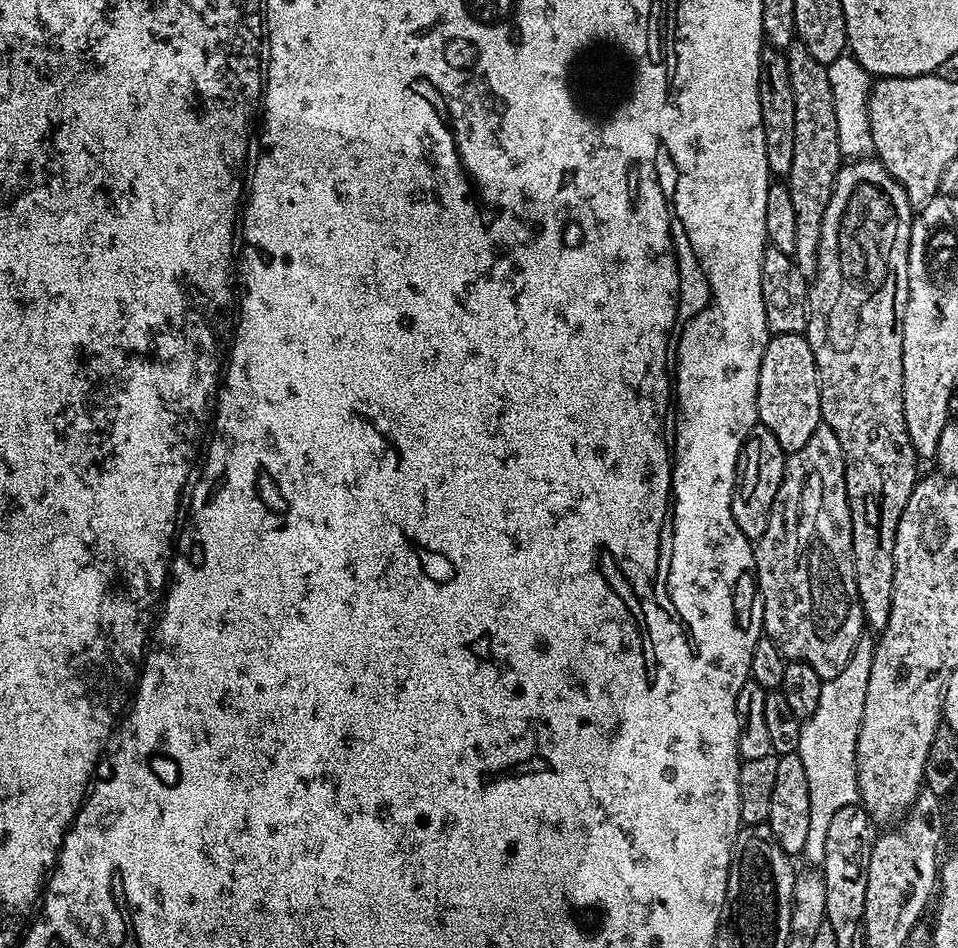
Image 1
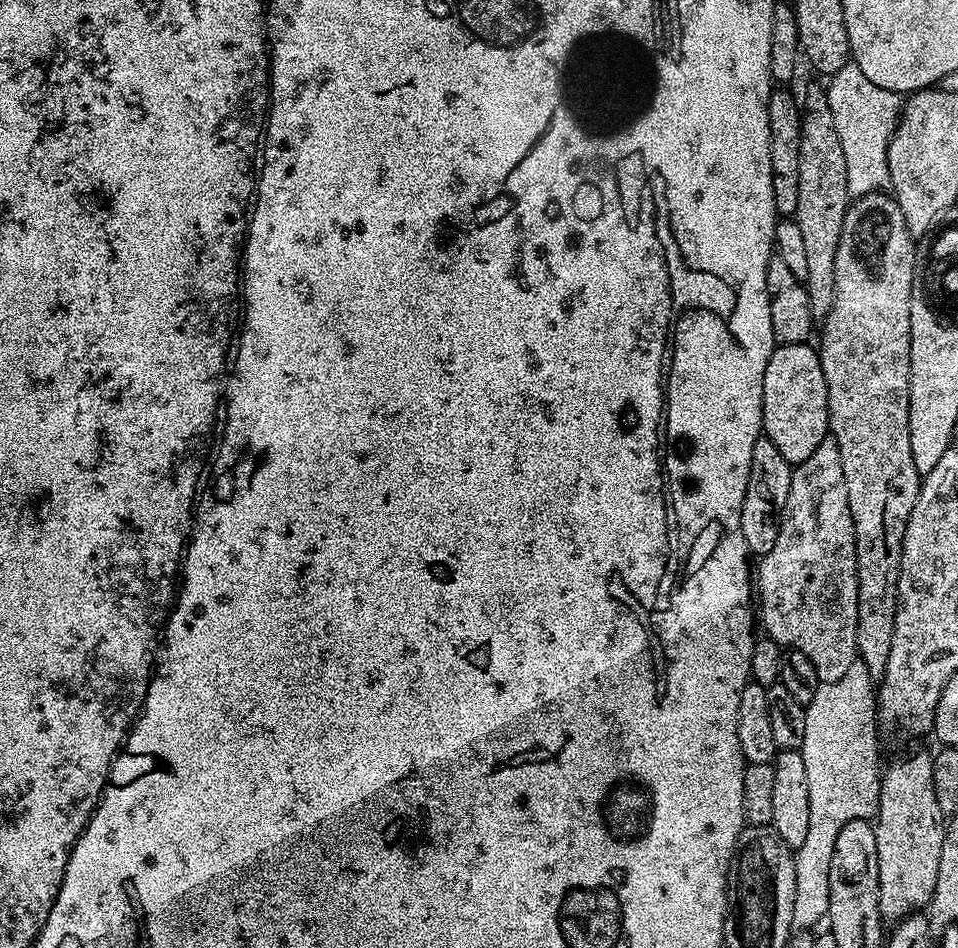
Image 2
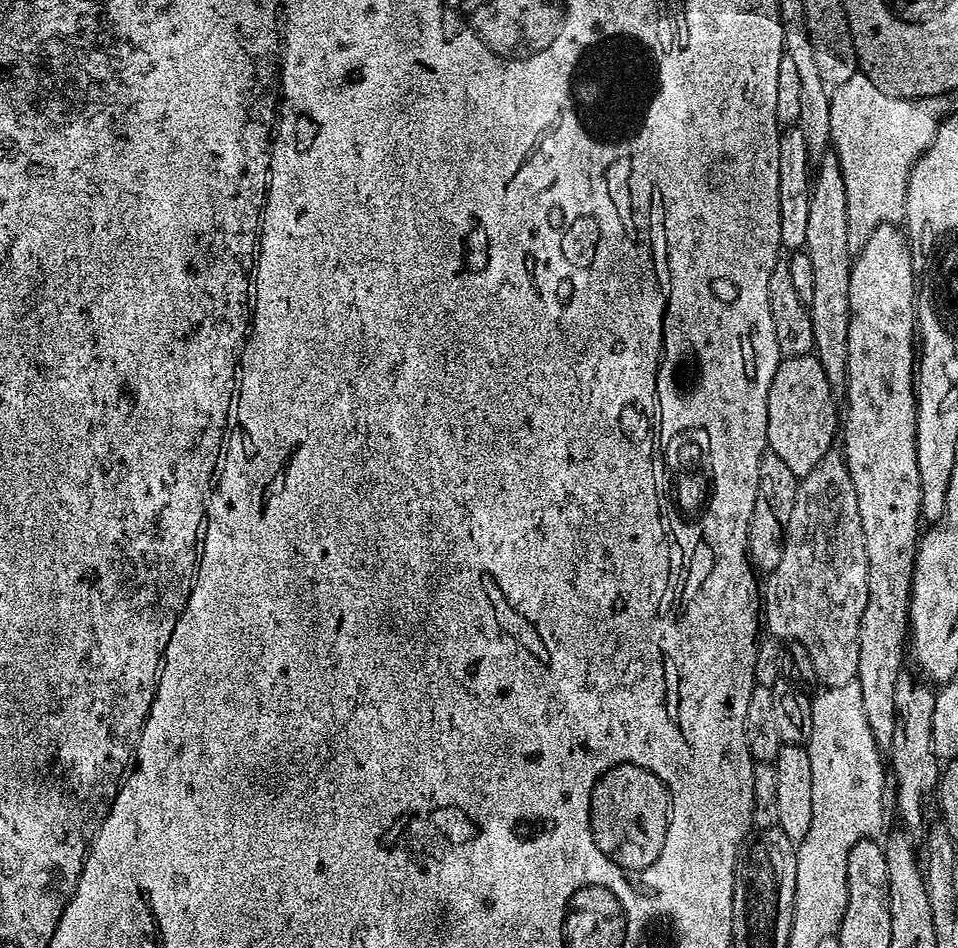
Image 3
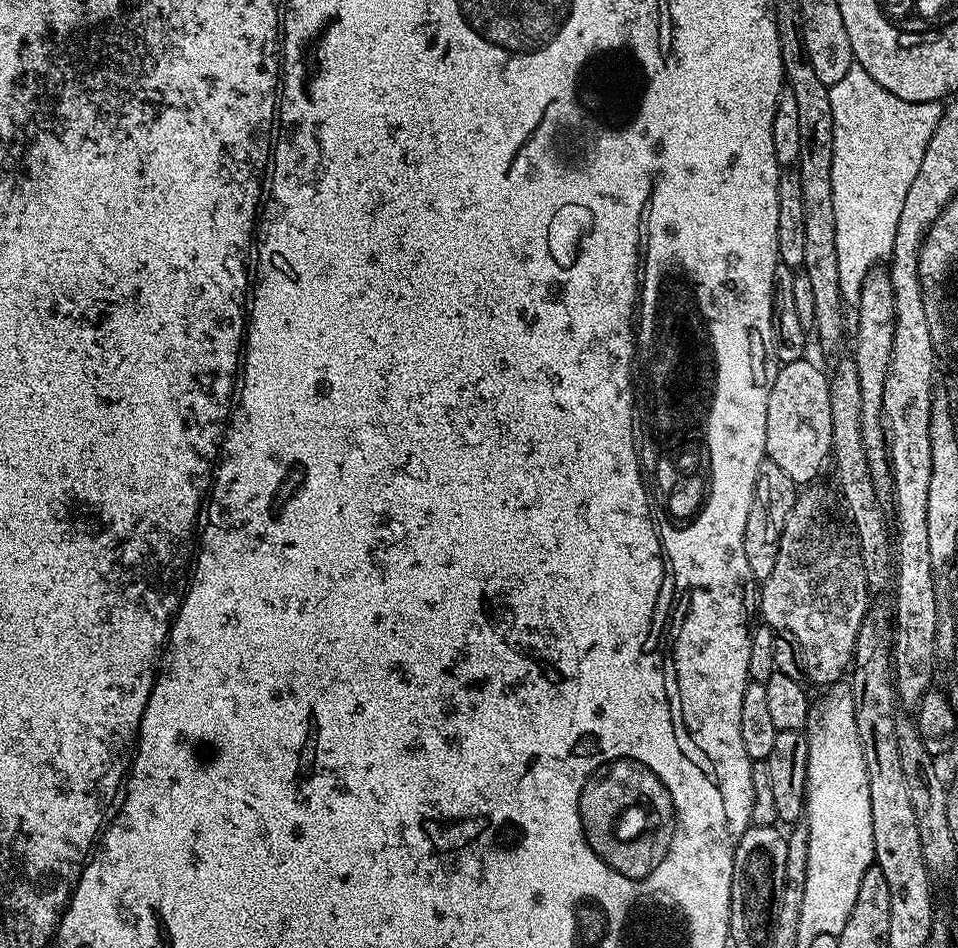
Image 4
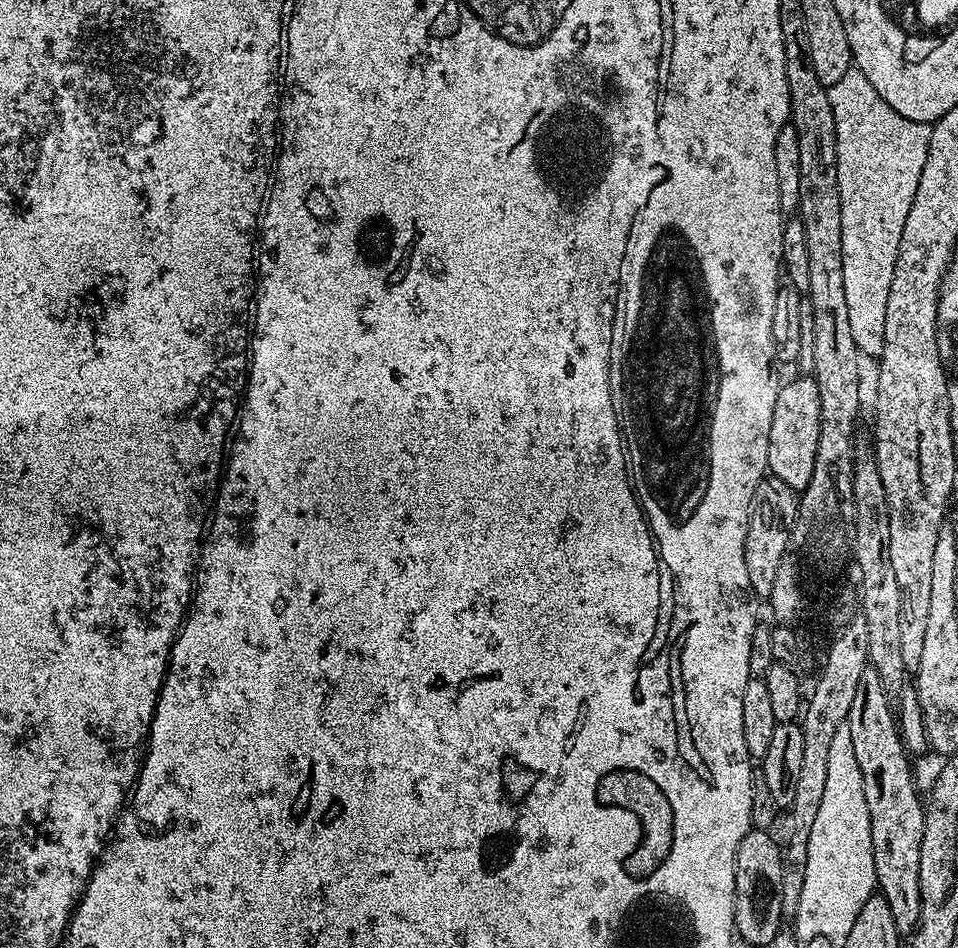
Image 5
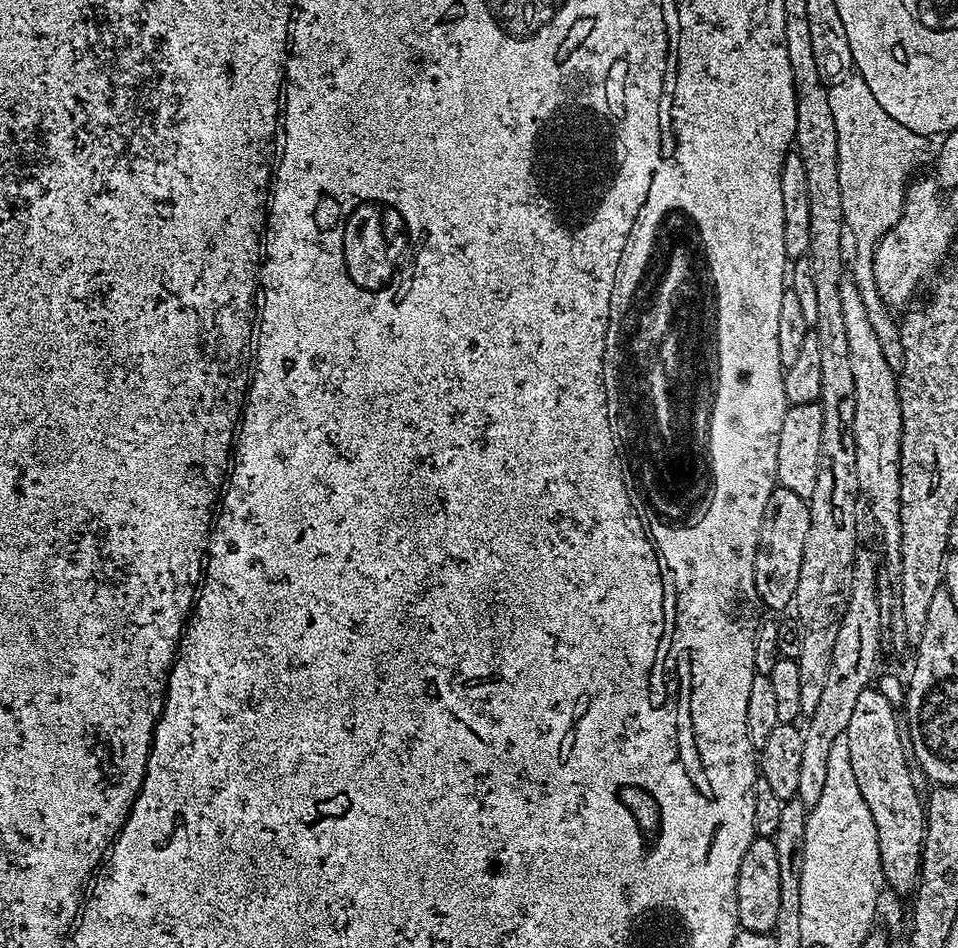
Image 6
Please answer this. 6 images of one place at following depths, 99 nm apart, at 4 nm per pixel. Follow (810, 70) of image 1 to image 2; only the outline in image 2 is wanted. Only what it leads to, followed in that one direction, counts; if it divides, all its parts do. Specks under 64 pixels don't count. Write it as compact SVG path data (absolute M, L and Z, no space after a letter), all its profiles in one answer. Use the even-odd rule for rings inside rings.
M812 84L802 96L802 111L800 114L800 141L798 142L798 206L796 207L795 219L798 222L798 230L802 230L802 247L806 250L806 278L804 283L808 289L808 305L813 317L822 318L834 302L834 254L838 250L838 238L842 234L842 222L846 216L846 210L850 203L850 193L846 182L846 158L842 154L842 142L838 139L838 130L834 130L834 114L830 114L830 102L827 91L816 84Z

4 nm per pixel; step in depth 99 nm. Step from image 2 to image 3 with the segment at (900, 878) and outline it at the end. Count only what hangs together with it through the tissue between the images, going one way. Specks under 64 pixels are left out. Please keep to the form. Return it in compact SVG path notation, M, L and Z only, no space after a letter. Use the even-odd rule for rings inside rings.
M908 674L901 675L898 686L894 686L894 734L890 746L886 750L886 756L892 759L890 762L890 776L896 779L896 808L900 816L909 824L909 829L916 828L924 820L924 796L933 795L936 779L940 776L941 761L936 759L934 750L930 746L930 714L934 712L935 691L923 679L911 680Z

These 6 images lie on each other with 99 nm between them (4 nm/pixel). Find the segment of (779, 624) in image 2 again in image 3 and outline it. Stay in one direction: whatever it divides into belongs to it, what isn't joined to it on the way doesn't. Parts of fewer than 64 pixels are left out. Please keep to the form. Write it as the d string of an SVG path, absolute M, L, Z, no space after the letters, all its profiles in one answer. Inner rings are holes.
M829 450L822 462L810 470L810 474L799 477L794 506L784 528L782 562L778 562L774 571L767 573L765 580L768 580L764 584L767 631L781 641L801 643L813 662L817 681L824 688L846 686L846 682L855 680L858 674L858 630L862 622L862 610L866 610L868 563L854 482L839 451Z

